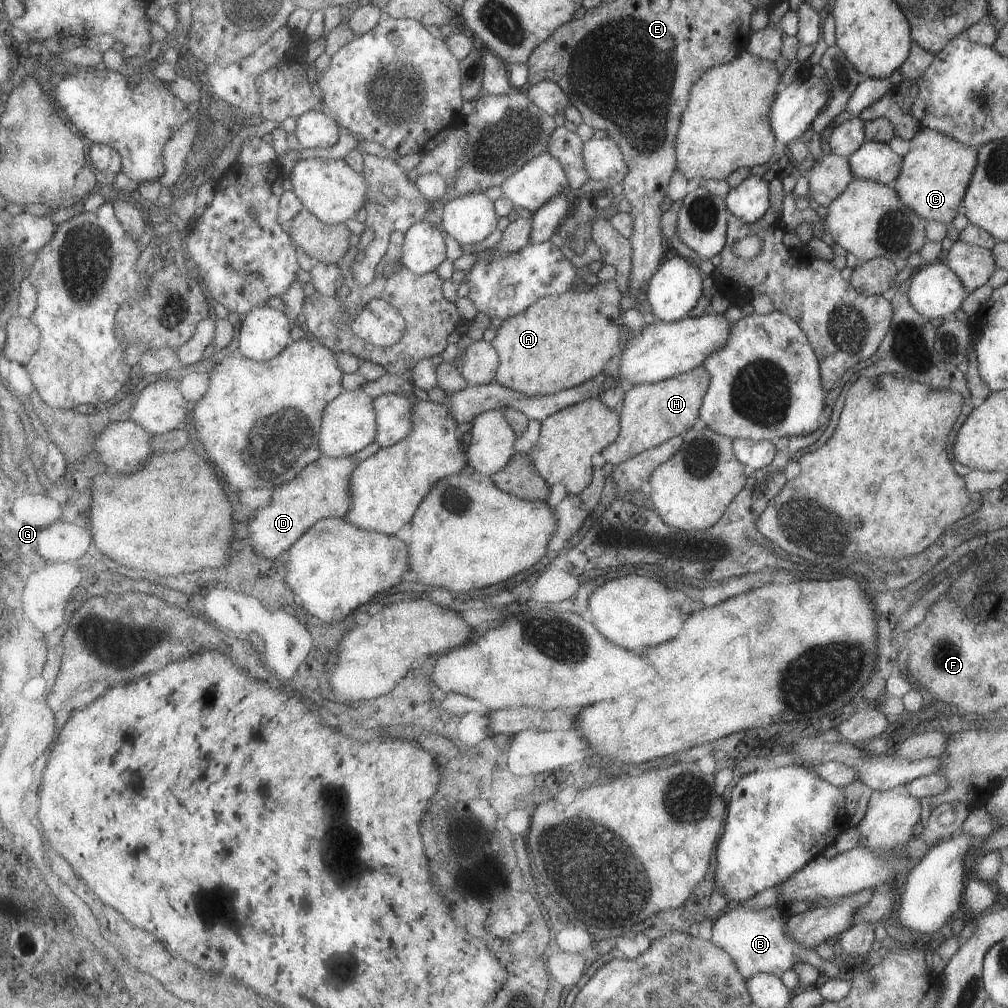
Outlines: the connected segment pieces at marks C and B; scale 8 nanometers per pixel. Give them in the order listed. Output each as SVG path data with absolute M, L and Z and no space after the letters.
M922 127L909 140L908 152L902 156L902 163L899 174L895 179L893 188L898 194L899 200L908 206L908 209L921 217L923 222L938 220L944 225L950 226L951 219L961 209L962 198L964 197L968 182L973 174L976 165L976 148L962 145L961 142L951 137L946 137L936 130Z
M735 904L713 917L710 941L713 946L724 950L731 957L745 981L755 973L769 973L780 977L785 970L793 968L797 961L811 964L829 979L839 979L845 975L839 959L832 962L823 961L815 950L806 949L790 939L784 933L784 920L785 918L776 911L774 906L751 912L747 907L743 908L741 904Z

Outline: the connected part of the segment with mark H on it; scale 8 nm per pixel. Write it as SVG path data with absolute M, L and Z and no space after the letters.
M699 365L687 372L659 382L643 383L625 387L624 396L622 398L623 406L619 412L619 436L611 445L600 450L600 454L605 462L609 462L609 464L612 464L613 466L615 466L615 464L621 464L623 461L636 456L636 454L639 454L641 451L653 448L654 446L669 440L671 437L689 430L691 426L693 426L693 422L697 420L698 412L702 403L702 396L705 394L709 383L709 373L704 369L703 365Z

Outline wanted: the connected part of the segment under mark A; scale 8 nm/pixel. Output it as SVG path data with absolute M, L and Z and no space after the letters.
M614 280L598 281L587 290L540 298L524 313L508 318L499 326L497 338L492 340L501 361L496 380L531 396L552 395L589 382L590 378L603 372L610 358L622 345L621 298L623 296Z

